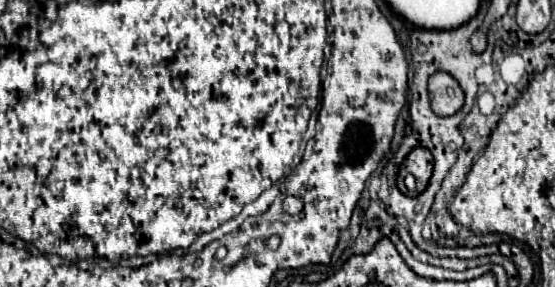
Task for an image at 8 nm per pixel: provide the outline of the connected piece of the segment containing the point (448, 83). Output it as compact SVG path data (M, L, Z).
M437 71L429 77L429 97L433 113L441 117L455 115L465 103L465 95L457 79L445 71Z

